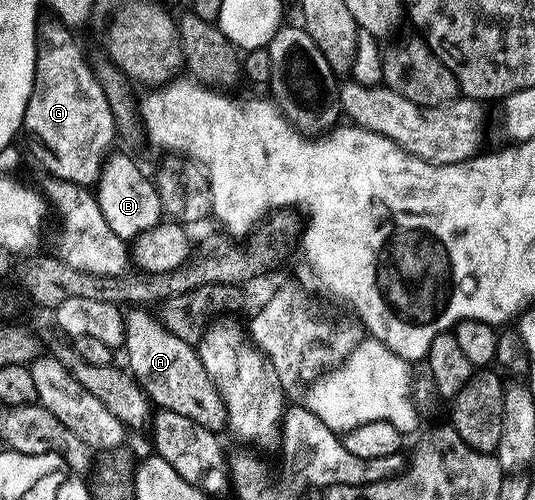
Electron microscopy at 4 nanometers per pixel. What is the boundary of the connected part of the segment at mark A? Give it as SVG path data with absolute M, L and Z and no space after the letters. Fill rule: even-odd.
M159 319L148 326L130 324L130 328L124 328L122 352L128 355L127 371L131 372L141 390L157 409L165 408L165 413L190 418L198 422L198 426L206 426L211 432L219 433L225 427L228 415L224 410L224 399L216 389L216 381L201 362L199 351L193 345L182 342L182 338L178 338L170 330L166 330Z

